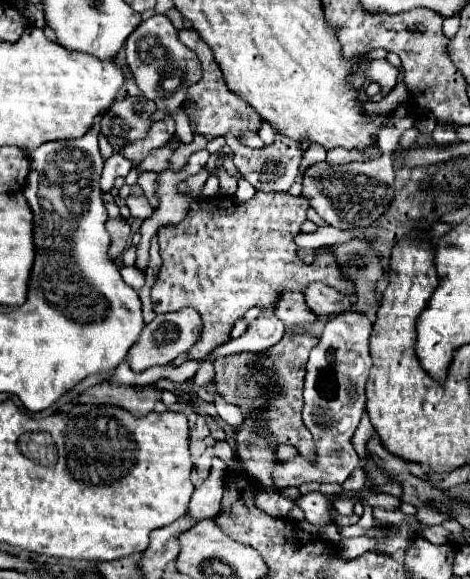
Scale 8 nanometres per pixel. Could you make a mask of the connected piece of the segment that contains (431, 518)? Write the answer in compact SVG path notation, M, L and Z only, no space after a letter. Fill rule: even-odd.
M430 505L428 507L418 507L416 517L424 523L424 525L440 525L446 519L446 513L436 513Z

